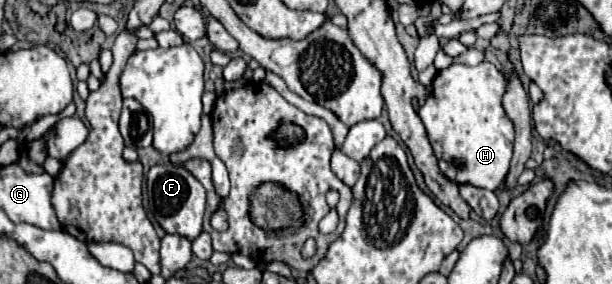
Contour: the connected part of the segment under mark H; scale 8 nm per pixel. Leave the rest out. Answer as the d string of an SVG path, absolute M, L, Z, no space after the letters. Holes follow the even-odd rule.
M491 62L477 66L451 64L437 72L431 94L419 108L419 118L435 150L439 168L449 180L487 190L497 190L503 184L513 154L513 122L501 102L505 90L505 74ZM443 160L449 168L443 168Z

